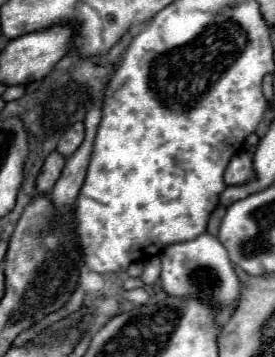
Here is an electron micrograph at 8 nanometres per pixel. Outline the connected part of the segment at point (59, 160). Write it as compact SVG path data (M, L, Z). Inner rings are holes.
M53 151L53 153L45 159L45 165L43 165L41 173L39 173L37 191L39 191L39 193L49 193L51 187L55 185L55 181L59 179L63 167L65 167L65 157L63 157L59 151Z

